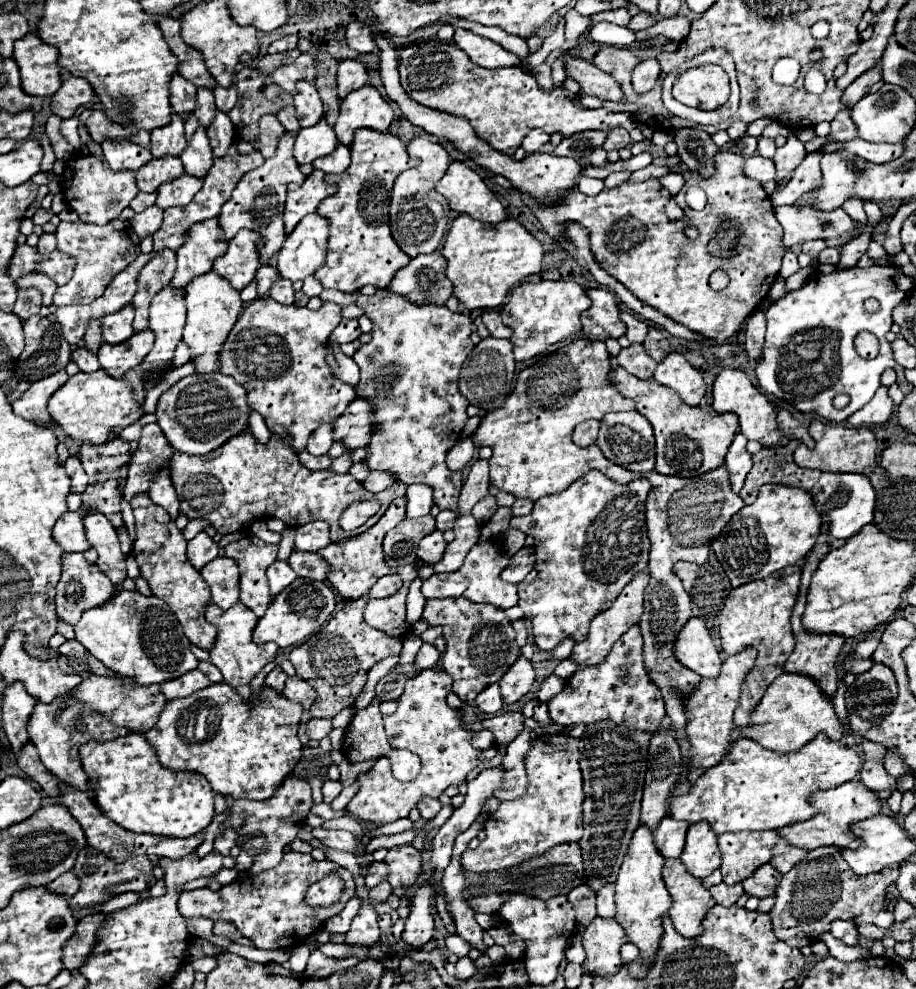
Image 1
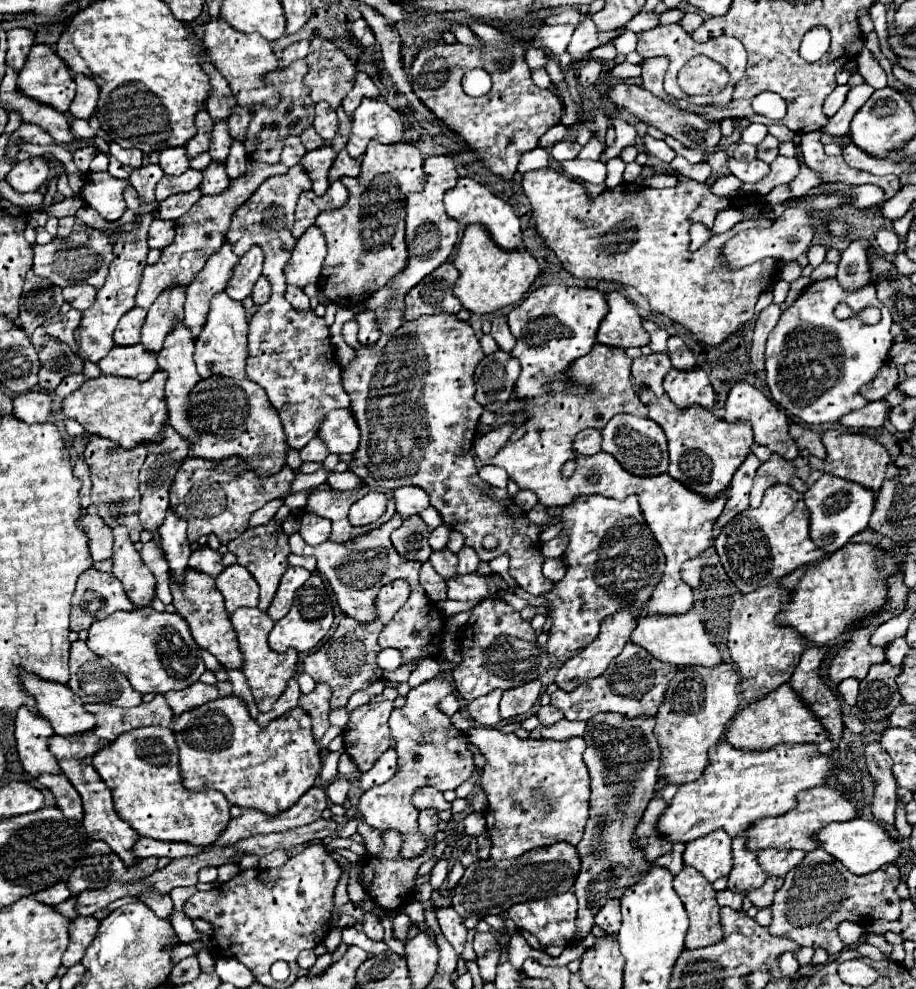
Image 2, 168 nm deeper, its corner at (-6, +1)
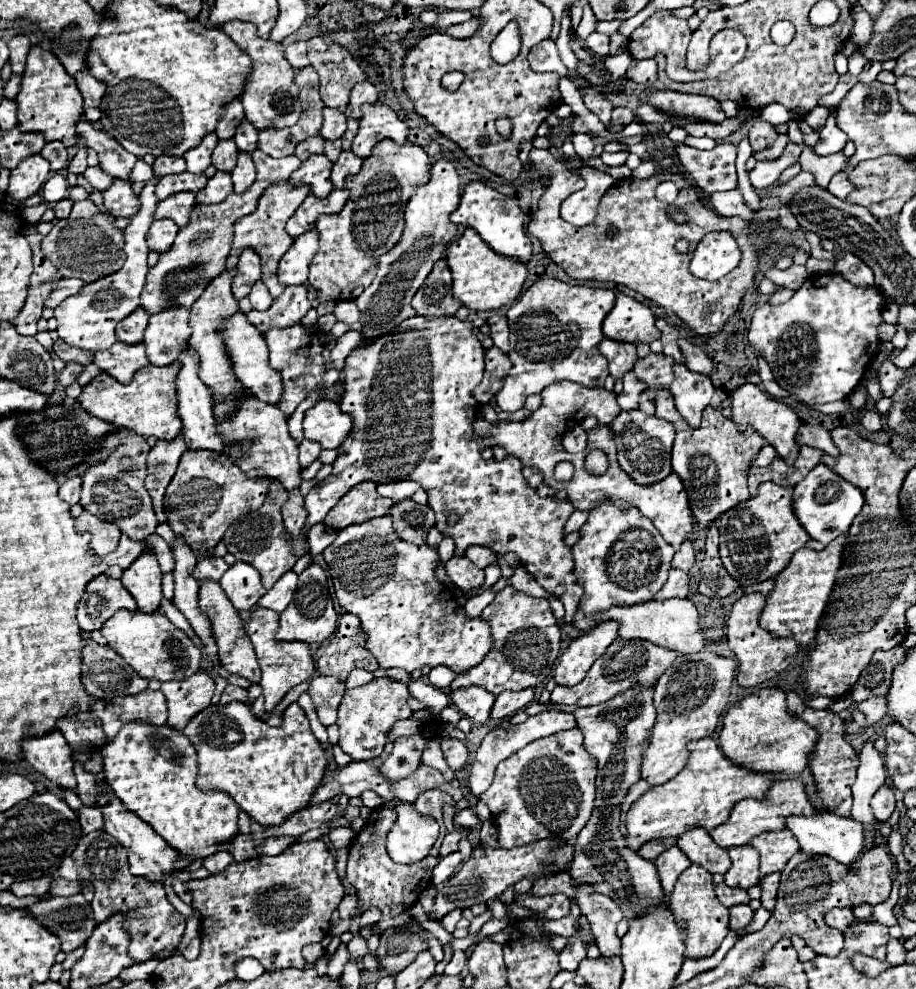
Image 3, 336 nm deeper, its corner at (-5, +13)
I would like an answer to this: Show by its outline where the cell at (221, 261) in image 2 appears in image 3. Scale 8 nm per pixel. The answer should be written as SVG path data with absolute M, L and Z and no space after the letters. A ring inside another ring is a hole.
M228 269L222 271L222 275L218 275L218 279L214 279L214 283L210 283L210 287L206 287L206 291L194 301L194 307L190 307L190 329L192 329L192 337L190 337L190 347L196 349L198 357L200 357L200 379L212 389L212 393L216 395L216 399L226 399L230 393L236 393L242 385L238 383L236 375L232 373L232 365L230 359L226 355L224 343L218 335L218 329L222 327L222 319L230 317L232 313L238 311L238 301L232 297L230 291L230 283L236 275L236 269Z

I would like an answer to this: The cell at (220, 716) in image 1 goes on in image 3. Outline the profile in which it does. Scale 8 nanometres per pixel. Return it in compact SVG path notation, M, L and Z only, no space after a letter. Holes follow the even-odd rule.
M230 703L230 705L210 705L206 711L200 711L190 719L190 723L182 731L198 753L198 779L196 787L202 791L226 791L242 811L246 811L260 825L280 825L290 813L308 805L314 789L320 785L324 769L328 765L326 751L314 737L306 713L298 703L292 703L284 715L282 725L270 727L266 721L254 717L246 703Z

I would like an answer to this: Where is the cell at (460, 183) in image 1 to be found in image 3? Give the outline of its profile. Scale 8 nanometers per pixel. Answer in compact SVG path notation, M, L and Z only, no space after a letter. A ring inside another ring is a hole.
M470 181L464 187L460 203L458 203L456 211L452 211L450 219L454 223L474 227L482 235L482 239L494 251L498 251L502 255L516 257L518 261L524 261L524 263L532 257L532 243L530 243L530 239L526 237L526 231L524 231L524 213L518 207L516 199L508 197L508 195L502 195L500 191L484 185L482 181Z

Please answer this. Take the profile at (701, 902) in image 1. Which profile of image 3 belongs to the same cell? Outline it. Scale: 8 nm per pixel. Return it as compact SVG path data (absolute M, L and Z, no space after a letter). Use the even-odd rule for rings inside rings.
M692 863L692 867L682 871L682 875L678 877L678 883L670 895L670 909L678 919L684 919L688 923L686 957L690 959L710 957L720 947L722 939L728 935L728 909L722 907L722 903L718 903L712 875L704 867L698 867L696 863Z

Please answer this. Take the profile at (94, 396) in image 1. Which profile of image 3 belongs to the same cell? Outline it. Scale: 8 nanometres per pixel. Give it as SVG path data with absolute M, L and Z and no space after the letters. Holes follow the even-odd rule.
M174 361L166 367L148 365L148 367L138 369L132 383L128 383L128 385L118 383L116 379L110 379L110 375L100 371L88 385L82 387L78 403L92 417L104 419L104 421L108 421L108 423L112 423L120 429L134 431L142 437L154 435L156 439L170 441L182 429L182 423L176 415L178 401L176 401L176 383L174 383L174 379L176 379L178 369L180 369L178 361Z

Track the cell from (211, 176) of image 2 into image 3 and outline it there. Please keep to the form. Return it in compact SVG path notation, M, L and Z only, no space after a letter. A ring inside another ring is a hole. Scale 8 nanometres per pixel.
M216 171L214 177L208 179L206 187L202 191L198 191L196 201L198 203L220 203L224 201L224 197L232 191L232 183L230 183L230 173L226 171Z

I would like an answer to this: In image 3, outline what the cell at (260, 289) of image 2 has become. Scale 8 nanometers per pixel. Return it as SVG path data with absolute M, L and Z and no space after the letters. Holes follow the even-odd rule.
M256 281L256 283L254 283L254 287L252 287L252 291L250 291L248 297L250 297L252 309L256 309L256 311L266 311L266 309L270 307L270 303L274 301L262 281Z

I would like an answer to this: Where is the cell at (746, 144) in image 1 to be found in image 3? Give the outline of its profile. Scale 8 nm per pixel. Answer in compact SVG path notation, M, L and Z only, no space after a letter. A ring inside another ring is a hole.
M674 143L674 151L692 181L706 193L736 189L734 143L720 143L712 151L700 151L684 143Z

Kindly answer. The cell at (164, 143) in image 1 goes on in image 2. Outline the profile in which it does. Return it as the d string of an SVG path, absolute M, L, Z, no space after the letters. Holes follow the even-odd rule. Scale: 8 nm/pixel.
M169 147L159 155L159 167L165 175L181 175L189 169L189 159L185 155L185 147Z

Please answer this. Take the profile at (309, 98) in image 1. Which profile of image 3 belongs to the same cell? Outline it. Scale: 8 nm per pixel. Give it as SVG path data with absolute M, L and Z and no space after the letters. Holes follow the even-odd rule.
M324 107L322 115L324 115L324 123L322 123L320 135L324 139L338 139L338 137L342 137L344 131L346 131L346 115L340 113L338 109L332 109L332 107Z

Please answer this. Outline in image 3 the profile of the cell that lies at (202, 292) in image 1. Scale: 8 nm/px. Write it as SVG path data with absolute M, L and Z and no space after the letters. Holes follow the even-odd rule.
M236 311L230 319L224 319L222 331L218 331L226 343L226 351L230 355L230 361L234 363L234 375L238 377L238 381L252 393L258 395L258 399L266 401L266 403L278 403L280 393L282 393L282 381L280 381L280 373L274 371L268 365L268 347L264 343L264 337L260 335L260 331L248 323L246 315L242 311Z

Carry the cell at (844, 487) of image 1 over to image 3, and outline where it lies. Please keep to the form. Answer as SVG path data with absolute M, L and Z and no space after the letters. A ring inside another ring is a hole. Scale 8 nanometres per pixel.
M818 463L796 487L794 487L794 511L802 527L812 535L812 539L828 545L836 537L844 535L854 517L860 513L864 505L864 495L858 487L842 479L838 473L834 473L830 467L824 463Z

